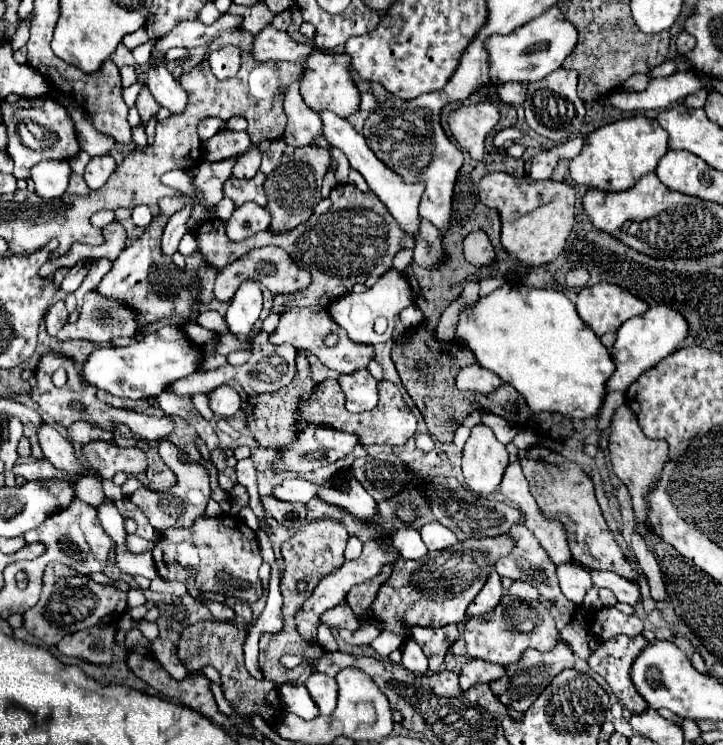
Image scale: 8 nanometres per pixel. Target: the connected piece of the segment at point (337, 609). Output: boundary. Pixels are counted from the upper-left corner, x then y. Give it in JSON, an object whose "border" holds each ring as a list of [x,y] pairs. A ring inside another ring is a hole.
{"border":[[[346,600],[336,604],[332,610],[324,612],[320,616],[320,624],[326,624],[328,628],[346,628],[346,630],[356,630],[360,626]]]}

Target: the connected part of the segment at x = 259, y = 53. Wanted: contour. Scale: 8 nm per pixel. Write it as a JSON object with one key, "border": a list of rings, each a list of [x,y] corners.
{"border":[[[272,24],[264,26],[252,42],[252,56],[258,62],[270,60],[288,60],[300,62],[314,50],[312,44],[298,44],[286,32],[276,30]]]}

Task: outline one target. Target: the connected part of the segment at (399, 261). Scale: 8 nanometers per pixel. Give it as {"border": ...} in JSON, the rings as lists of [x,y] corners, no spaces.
{"border":[[[400,250],[396,256],[394,256],[394,268],[404,272],[404,268],[412,262],[412,250]]]}

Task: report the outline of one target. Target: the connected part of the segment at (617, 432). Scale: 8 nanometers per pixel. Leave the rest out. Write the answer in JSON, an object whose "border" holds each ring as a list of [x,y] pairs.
{"border":[[[622,404],[620,408],[616,408],[612,422],[610,422],[608,450],[610,450],[610,462],[612,462],[614,474],[630,490],[632,504],[634,504],[634,516],[646,522],[646,492],[648,492],[648,486],[658,478],[658,472],[662,470],[662,464],[666,462],[668,444],[662,440],[650,440],[648,436],[644,436],[632,408],[628,404]]]}

